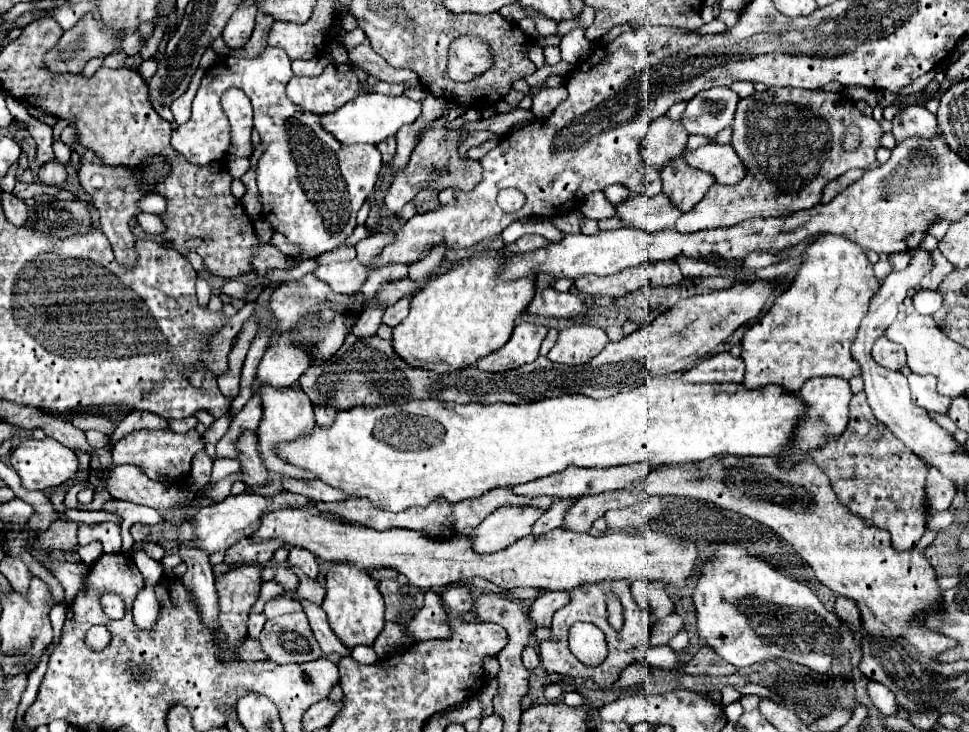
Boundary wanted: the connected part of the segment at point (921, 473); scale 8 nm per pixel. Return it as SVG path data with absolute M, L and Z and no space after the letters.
M864 392L850 400L850 424L840 440L828 444L812 456L812 460L826 472L834 492L856 514L872 520L892 536L896 550L914 548L926 530L926 464L908 452L892 432L876 420Z

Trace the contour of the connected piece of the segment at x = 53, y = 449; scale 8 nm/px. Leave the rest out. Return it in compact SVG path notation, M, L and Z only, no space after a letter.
M28 438L18 448L12 450L10 464L16 470L16 474L20 476L22 486L26 490L46 490L52 486L60 486L70 476L74 476L76 468L78 468L78 458L70 448L64 448L60 442L56 442L52 438L44 438L44 440Z

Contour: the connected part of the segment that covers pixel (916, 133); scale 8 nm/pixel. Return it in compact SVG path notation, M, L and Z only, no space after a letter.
M910 106L902 108L898 116L892 120L894 138L896 142L904 142L906 138L920 138L928 140L938 134L938 122L932 112L928 112L924 106Z

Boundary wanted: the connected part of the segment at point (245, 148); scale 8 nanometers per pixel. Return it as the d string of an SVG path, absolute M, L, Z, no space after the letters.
M230 88L222 96L222 108L232 126L230 154L250 158L254 148L252 148L252 108L248 96L238 88Z

